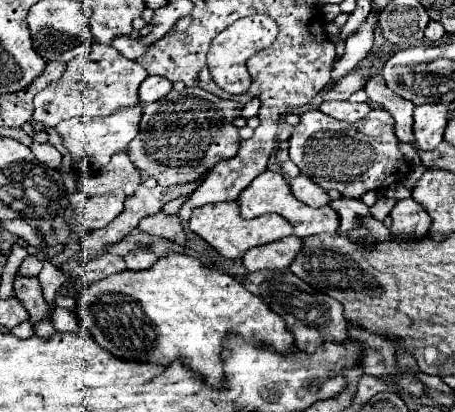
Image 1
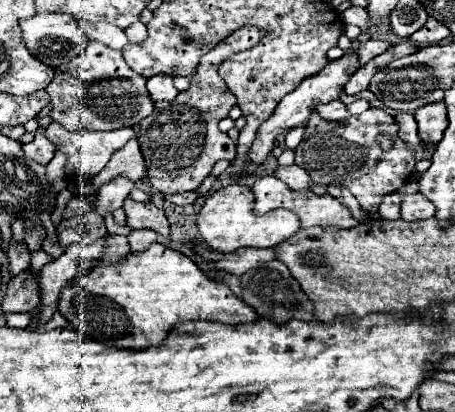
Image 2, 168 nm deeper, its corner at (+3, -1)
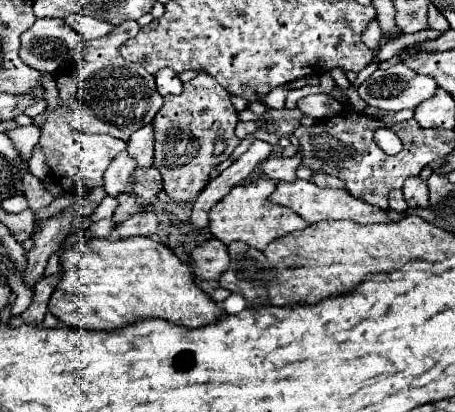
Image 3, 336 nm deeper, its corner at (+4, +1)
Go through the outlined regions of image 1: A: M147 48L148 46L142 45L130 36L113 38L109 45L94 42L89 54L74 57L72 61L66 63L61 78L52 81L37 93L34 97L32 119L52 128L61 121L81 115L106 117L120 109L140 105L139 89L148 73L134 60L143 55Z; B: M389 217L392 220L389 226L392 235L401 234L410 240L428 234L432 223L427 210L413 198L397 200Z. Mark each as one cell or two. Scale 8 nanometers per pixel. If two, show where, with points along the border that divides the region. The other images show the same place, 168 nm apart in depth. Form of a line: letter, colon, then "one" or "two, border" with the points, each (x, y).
A: two, border (110, 44), (124, 56), (133, 60)
B: one

